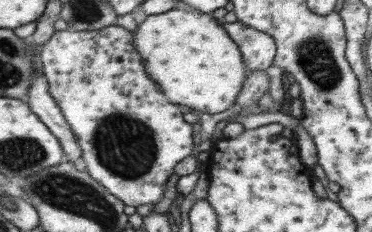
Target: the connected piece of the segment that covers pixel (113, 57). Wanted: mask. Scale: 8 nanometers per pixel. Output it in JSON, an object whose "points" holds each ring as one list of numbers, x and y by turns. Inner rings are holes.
{"points":[[115,24,88,31,67,28,55,31,42,46,40,55,49,92,71,125,83,152,86,172,124,205,137,208,161,202,175,168,195,150,195,140,191,123,183,118,184,112,177,104,171,104,171,100,163,96,161,88,147,76,133,34,134,31]]}

